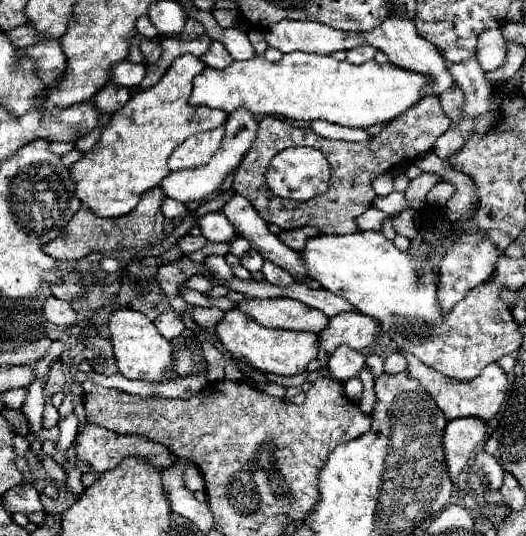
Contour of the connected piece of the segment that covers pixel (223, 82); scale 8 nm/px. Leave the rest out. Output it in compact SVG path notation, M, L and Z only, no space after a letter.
M219 41L211 43L211 49L201 61L207 67L193 81L193 93L189 99L193 107L205 105L223 109L225 113L247 109L253 115L275 115L303 121L325 119L349 127L369 127L397 119L401 113L417 105L425 97L425 89L431 85L431 77L395 67L393 63L379 65L377 61L367 61L363 65L351 65L329 55L297 51L283 55L277 63L267 61L263 55L249 61L233 61L225 45Z

